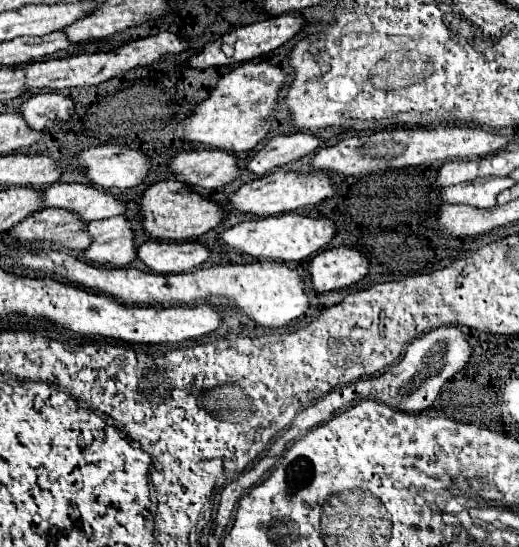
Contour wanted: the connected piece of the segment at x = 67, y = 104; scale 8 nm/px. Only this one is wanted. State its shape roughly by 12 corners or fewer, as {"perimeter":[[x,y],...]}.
{"perimeter":[[36,94],[22,102],[30,130],[46,120],[66,122],[74,112],[68,96]]}

